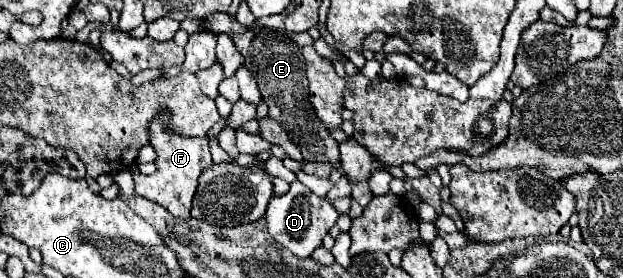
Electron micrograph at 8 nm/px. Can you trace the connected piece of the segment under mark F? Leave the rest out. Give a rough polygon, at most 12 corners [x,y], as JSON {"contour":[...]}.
{"contour":[[152,121],[158,171],[134,179],[142,195],[190,219],[198,177],[212,167],[206,137]]}

